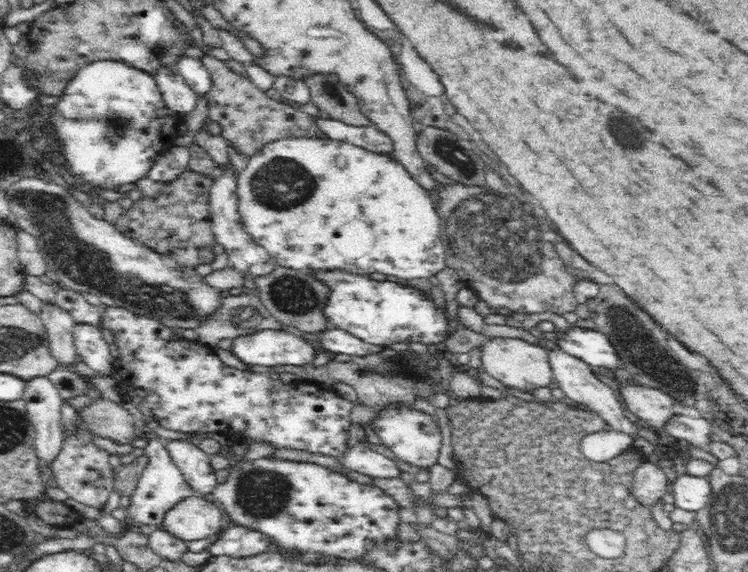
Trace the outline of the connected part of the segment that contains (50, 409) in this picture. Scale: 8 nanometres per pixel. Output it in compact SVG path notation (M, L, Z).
M32 378L26 382L24 402L28 406L30 424L36 430L36 454L48 470L48 464L58 456L62 446L64 398L48 378Z

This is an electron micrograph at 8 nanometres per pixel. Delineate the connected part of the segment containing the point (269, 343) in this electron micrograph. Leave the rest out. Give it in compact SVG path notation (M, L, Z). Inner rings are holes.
M258 330L254 334L232 340L232 354L246 366L312 366L316 358L314 346L290 330Z

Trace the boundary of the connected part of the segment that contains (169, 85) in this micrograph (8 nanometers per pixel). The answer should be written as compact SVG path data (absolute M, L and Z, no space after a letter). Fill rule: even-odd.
M162 68L154 78L156 78L158 86L160 86L160 92L162 92L164 100L166 100L168 110L188 114L188 112L192 112L196 108L196 102L198 102L200 96L184 80L184 76L178 76L176 72Z

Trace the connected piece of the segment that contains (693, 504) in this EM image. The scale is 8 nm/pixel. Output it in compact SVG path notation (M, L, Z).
M680 476L672 486L674 506L688 512L700 512L712 500L712 484L700 476Z

